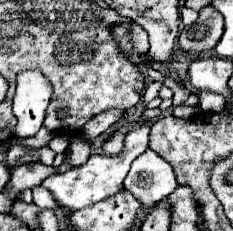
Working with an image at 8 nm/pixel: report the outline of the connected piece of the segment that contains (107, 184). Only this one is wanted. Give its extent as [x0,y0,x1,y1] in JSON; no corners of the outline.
[43,124,151,210]

